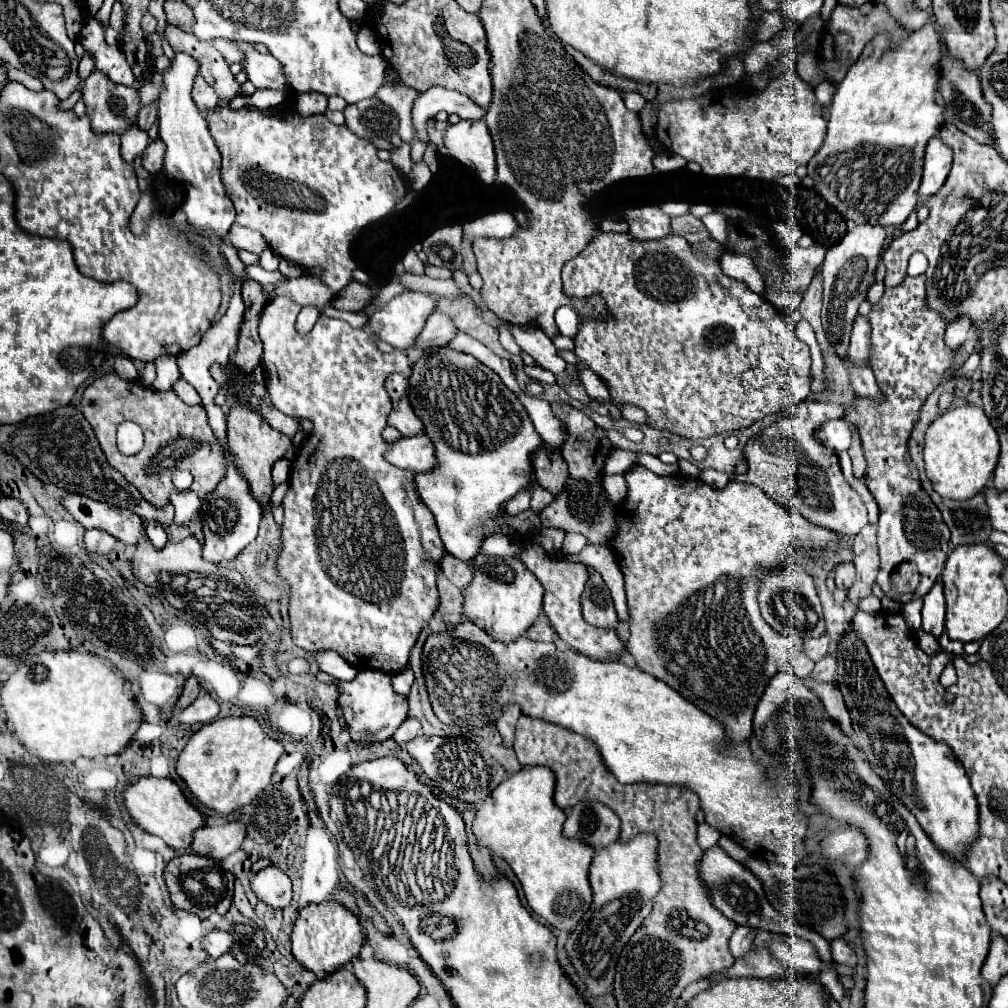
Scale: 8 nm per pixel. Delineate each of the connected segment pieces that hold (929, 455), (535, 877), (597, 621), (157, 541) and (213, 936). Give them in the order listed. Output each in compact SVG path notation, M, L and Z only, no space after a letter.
M957 404L939 414L925 434L925 474L933 484L933 490L951 500L971 498L981 492L997 464L999 442L995 436L995 428L985 416L981 406L973 404Z
M543 766L519 770L501 782L477 808L473 834L479 848L505 858L519 878L529 906L535 908L549 926L569 932L591 906L587 870L591 866L593 850L563 838L565 812L555 806L553 788L555 776Z
M593 570L593 574L587 580L587 586L581 596L581 608L583 608L583 618L593 626L617 628L619 624L611 592L597 570Z
M145 522L145 534L147 534L147 538L151 540L151 544L153 544L157 550L167 544L165 528L159 526L159 522Z
M213 930L205 936L203 940L203 950L211 956L211 958L219 958L221 954L229 952L233 944L233 936L229 932L223 932L223 930Z

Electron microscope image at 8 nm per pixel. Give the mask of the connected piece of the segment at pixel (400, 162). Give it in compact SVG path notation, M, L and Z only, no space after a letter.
M403 142L395 152L391 152L391 164L401 172L407 174L411 170L411 156L409 156L409 144Z

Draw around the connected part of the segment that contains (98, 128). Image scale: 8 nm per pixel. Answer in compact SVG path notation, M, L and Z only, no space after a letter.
M93 70L87 82L83 84L83 102L87 108L87 116L91 120L91 128L95 134L125 134L137 124L137 114L141 108L141 98L135 88L123 86L123 84L113 84L105 74Z

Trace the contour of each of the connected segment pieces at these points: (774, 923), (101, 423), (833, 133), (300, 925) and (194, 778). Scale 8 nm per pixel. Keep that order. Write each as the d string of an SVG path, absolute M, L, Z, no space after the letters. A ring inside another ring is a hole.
M713 846L709 848L703 858L699 860L697 864L697 870L699 870L699 878L711 898L711 904L721 912L725 914L729 920L733 920L737 926L749 926L749 928L755 928L755 930L769 930L769 932L783 932L783 934L795 934L803 940L809 940L819 958L823 958L823 970L819 972L819 982L825 986L825 990L829 990L829 994L839 1002L843 998L843 988L837 980L837 974L833 970L833 960L831 960L831 952L829 952L829 942L825 938L821 938L819 934L815 934L813 930L807 930L807 928L801 928L793 918L785 918L781 916L777 910L771 910L771 904L767 902L765 894L763 894L763 888L759 886L759 880L757 878L751 878L751 874L747 874L745 866L741 866L741 862L729 858L719 846Z
M115 372L95 378L83 392L81 410L89 418L95 436L107 462L119 470L129 484L133 484L141 496L157 510L167 506L167 498L173 490L171 476L175 470L187 470L195 478L195 492L203 500L217 488L223 478L223 448L215 440L203 406L183 404L173 390L157 392L145 388L139 382L125 382ZM125 420L139 424L145 432L145 446L135 456L123 456L117 450L117 426Z
M927 22L921 30L911 32L903 40L903 46L897 46L891 54L887 54L887 38L873 38L859 60L849 68L843 82L837 84L829 106L827 138L809 162L809 176L821 196L855 224L901 226L909 212L917 208L923 150L929 138L933 138L943 126L943 108L933 100L939 64L941 36L935 32L933 24Z
M325 900L319 904L309 904L299 912L299 918L293 926L291 944L295 960L305 970L311 970L319 980L323 980L359 956L363 946L363 932L355 914L333 900Z
M219 718L205 724L189 738L177 760L177 774L193 798L197 798L205 808L227 816L237 808L251 804L255 796L269 786L273 768L281 754L281 742L269 738L255 718Z

